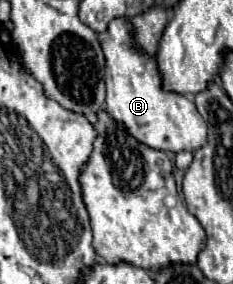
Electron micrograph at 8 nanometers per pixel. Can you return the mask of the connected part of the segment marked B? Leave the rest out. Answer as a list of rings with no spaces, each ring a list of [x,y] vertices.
[[[115,19],[109,29],[99,35],[101,47],[107,59],[107,115],[121,123],[125,131],[139,143],[157,151],[197,151],[207,145],[207,123],[199,115],[193,99],[185,95],[167,93],[161,89],[155,59],[145,57],[141,51],[131,49],[131,23],[127,19]]]

